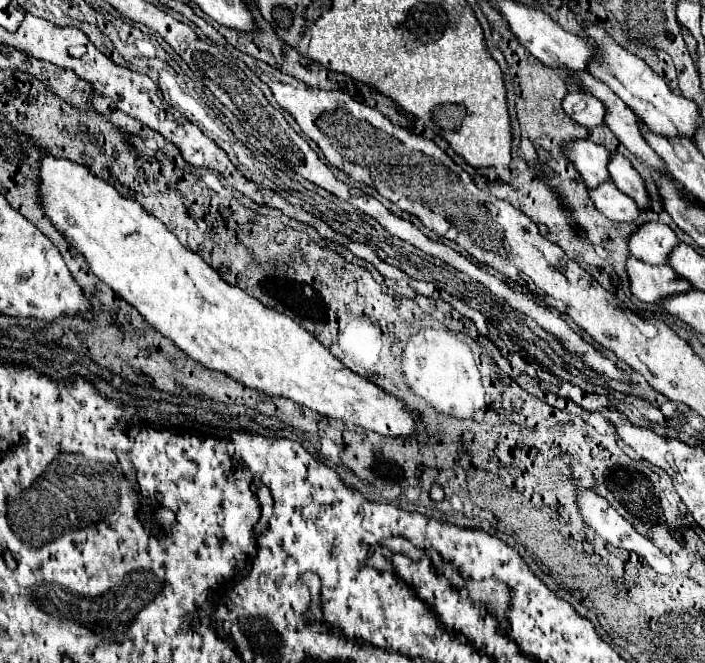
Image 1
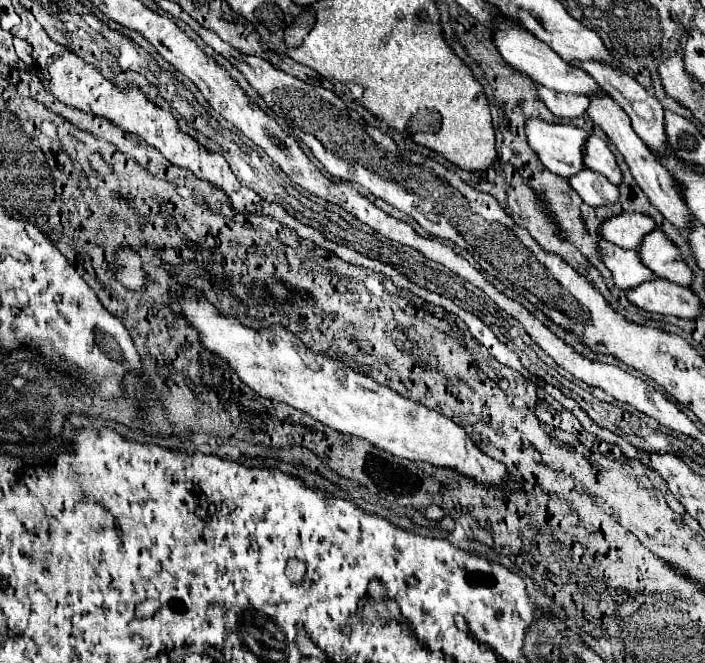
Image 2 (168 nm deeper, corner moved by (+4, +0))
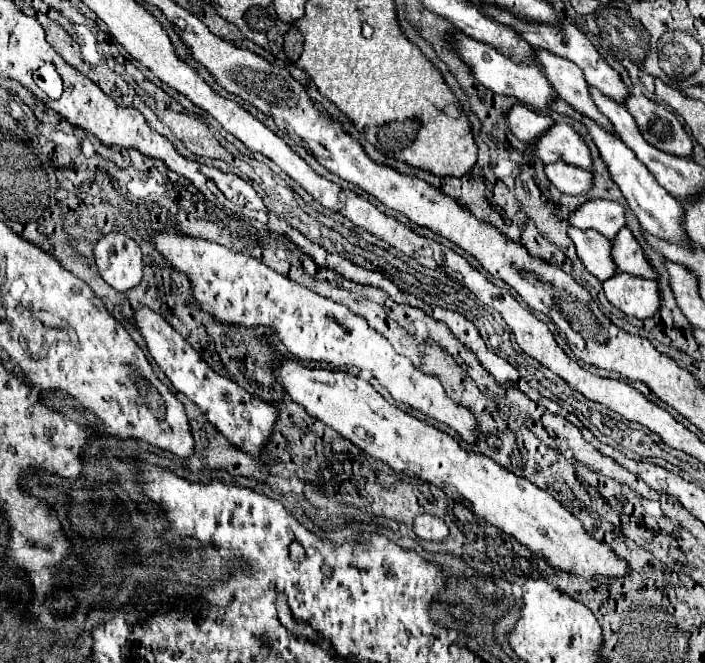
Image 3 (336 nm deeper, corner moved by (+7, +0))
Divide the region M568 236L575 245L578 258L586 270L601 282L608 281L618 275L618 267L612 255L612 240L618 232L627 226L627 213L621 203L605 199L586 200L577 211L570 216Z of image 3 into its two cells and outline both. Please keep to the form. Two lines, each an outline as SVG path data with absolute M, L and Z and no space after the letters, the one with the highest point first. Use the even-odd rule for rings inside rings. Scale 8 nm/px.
M586 200L570 216L570 224L577 229L594 229L606 239L613 240L627 226L627 213L625 207L615 201Z
M571 226L568 236L575 245L578 258L594 278L604 282L618 275L618 267L612 255L612 240L594 229L583 230Z

